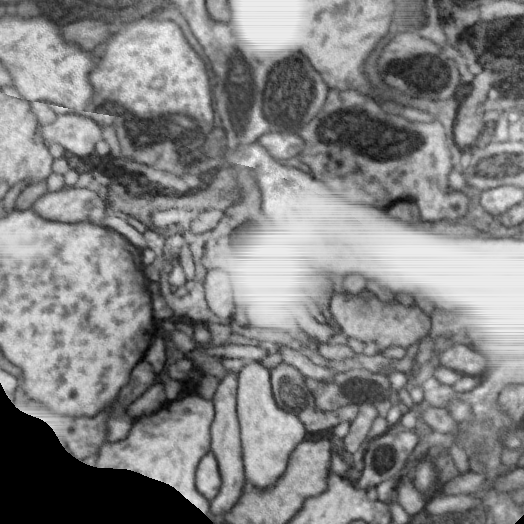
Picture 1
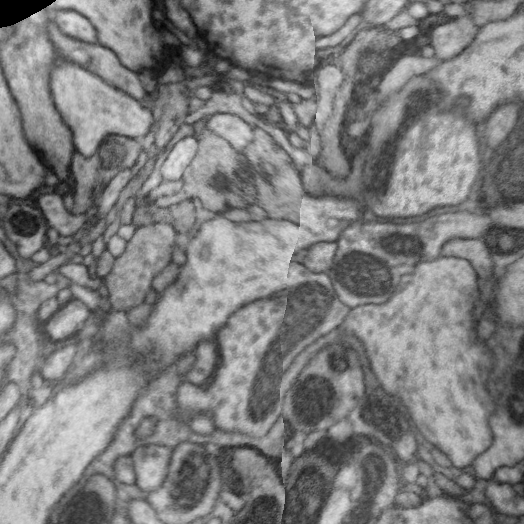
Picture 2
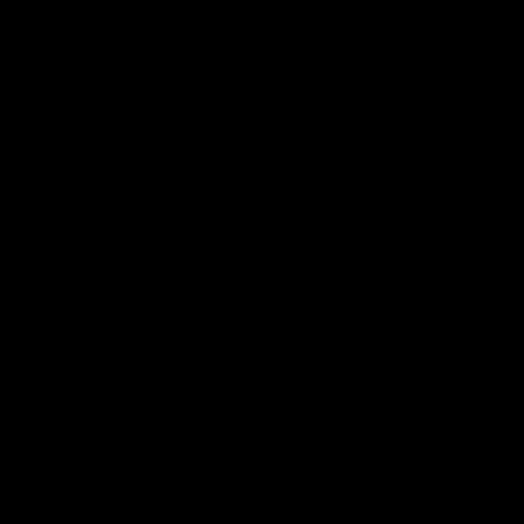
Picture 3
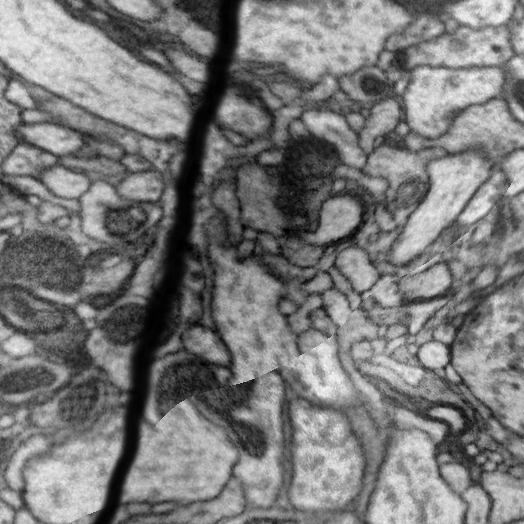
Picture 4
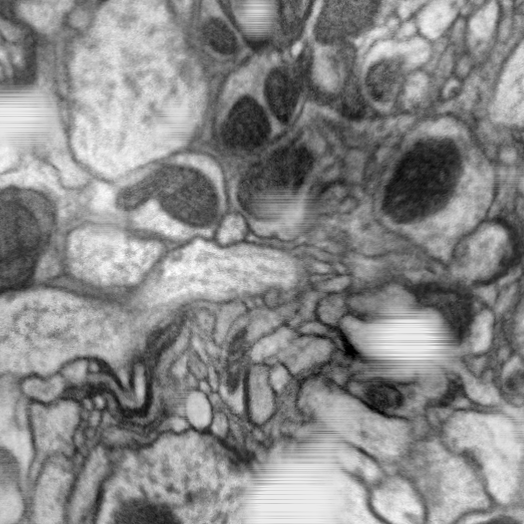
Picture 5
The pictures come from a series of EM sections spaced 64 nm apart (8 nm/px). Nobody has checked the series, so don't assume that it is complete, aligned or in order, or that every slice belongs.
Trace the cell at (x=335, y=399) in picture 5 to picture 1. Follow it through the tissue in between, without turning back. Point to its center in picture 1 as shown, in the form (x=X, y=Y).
(x=268, y=435)

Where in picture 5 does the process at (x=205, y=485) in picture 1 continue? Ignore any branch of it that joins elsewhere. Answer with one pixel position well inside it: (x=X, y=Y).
(x=397, y=502)

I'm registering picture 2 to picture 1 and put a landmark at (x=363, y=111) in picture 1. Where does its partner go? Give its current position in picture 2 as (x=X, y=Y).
(x=313, y=327)

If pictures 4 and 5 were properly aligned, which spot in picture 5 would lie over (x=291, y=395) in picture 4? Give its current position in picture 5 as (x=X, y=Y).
(x=169, y=247)

